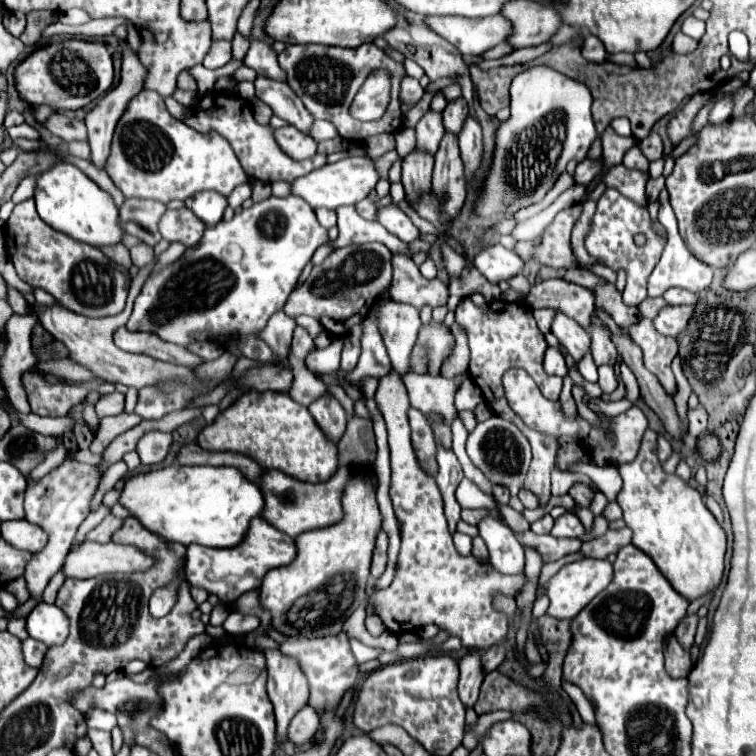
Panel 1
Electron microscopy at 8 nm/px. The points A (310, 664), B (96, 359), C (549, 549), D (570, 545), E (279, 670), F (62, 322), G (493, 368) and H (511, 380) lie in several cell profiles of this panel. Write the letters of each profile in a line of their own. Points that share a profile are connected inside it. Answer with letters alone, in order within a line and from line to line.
A
B F
C D
E
G
H

